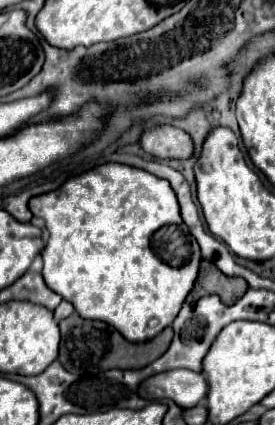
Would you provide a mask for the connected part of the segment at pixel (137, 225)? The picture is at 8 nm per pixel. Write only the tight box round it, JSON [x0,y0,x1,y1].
[30,162,202,342]

